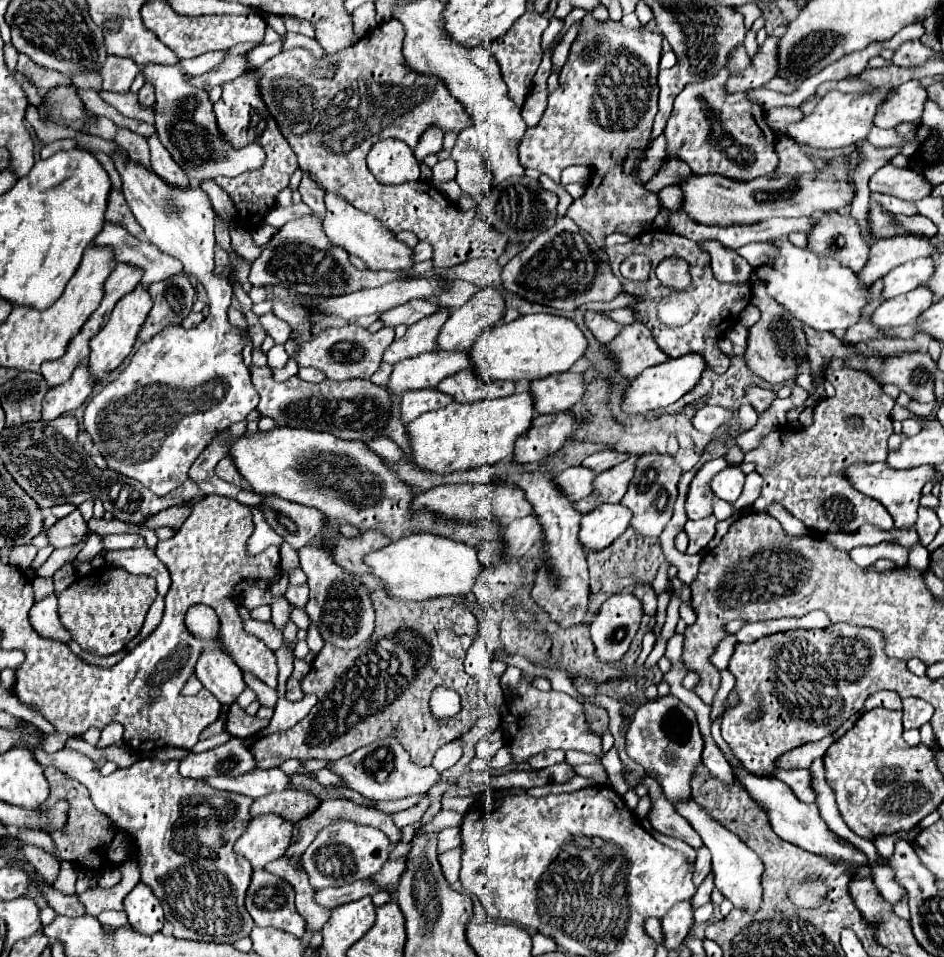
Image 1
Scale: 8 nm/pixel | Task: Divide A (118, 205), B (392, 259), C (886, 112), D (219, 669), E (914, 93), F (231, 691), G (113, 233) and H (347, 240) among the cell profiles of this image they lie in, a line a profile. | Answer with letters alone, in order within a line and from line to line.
A
B H
C E
D F
G

